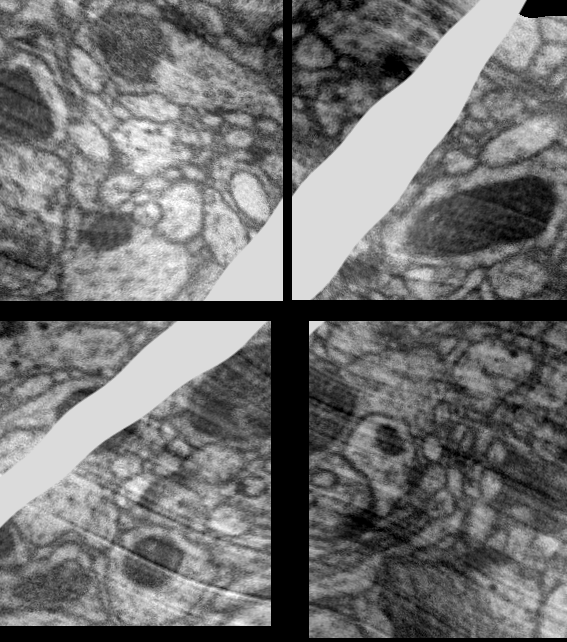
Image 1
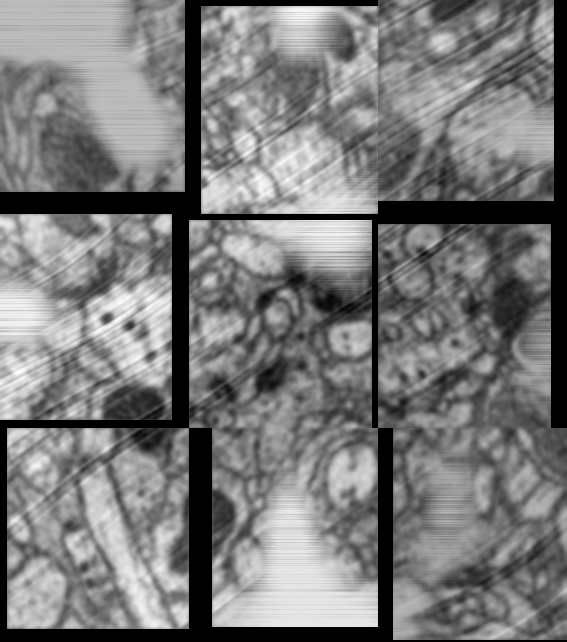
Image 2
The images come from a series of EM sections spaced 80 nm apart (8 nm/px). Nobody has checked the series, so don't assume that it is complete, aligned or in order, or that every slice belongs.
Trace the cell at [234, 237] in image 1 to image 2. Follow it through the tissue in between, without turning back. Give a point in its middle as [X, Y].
[264, 258]

